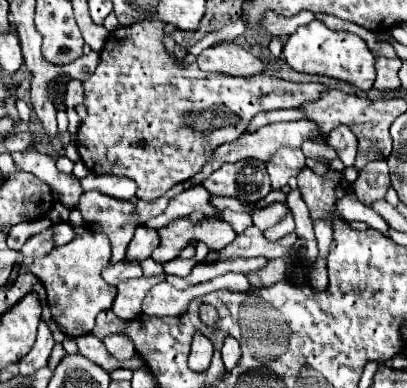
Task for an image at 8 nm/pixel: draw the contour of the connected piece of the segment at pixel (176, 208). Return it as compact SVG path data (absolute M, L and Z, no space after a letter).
M202 184L192 186L186 192L178 194L176 198L172 198L168 208L166 208L166 212L162 212L160 216L148 220L146 226L164 228L170 222L174 222L178 218L186 218L186 216L190 216L196 210L200 210L204 214L204 218L220 218L220 212L210 204L210 194L206 192L206 188Z

